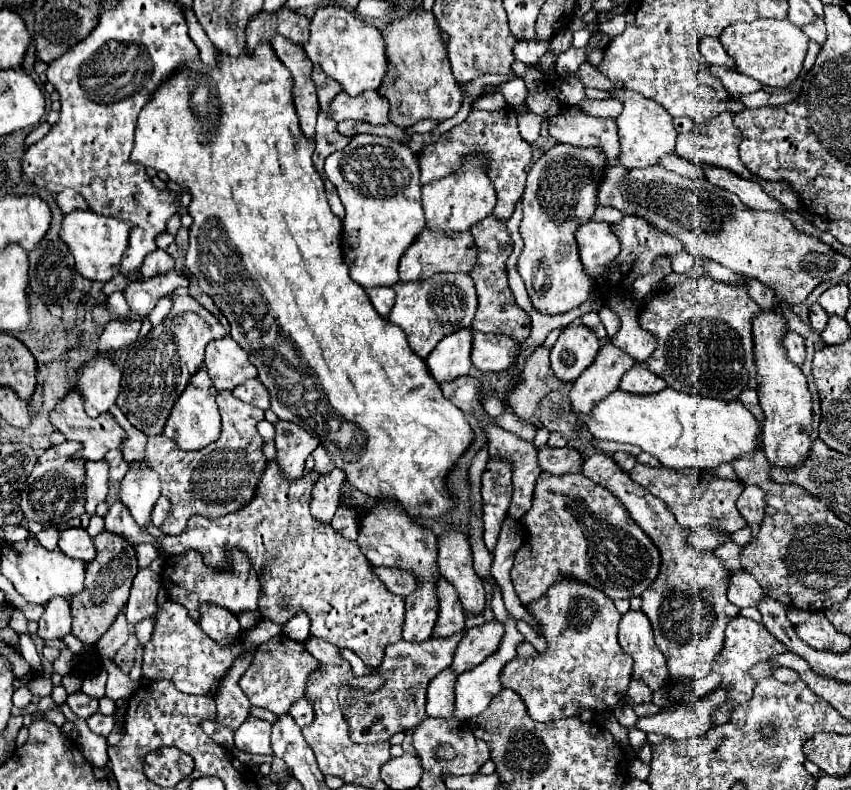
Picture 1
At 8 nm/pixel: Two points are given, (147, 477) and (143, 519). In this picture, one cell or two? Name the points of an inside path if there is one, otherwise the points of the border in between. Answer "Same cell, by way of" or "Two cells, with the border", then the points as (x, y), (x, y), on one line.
Same cell, by way of (144, 498)

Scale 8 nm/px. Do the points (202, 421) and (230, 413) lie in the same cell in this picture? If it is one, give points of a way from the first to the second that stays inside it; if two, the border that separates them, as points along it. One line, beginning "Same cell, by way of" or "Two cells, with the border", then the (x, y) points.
Two cells, with the border (162, 434), (174, 440), (185, 451), (198, 451), (215, 442), (216, 438), (220, 437), (222, 427), (218, 403), (216, 402), (218, 392)

